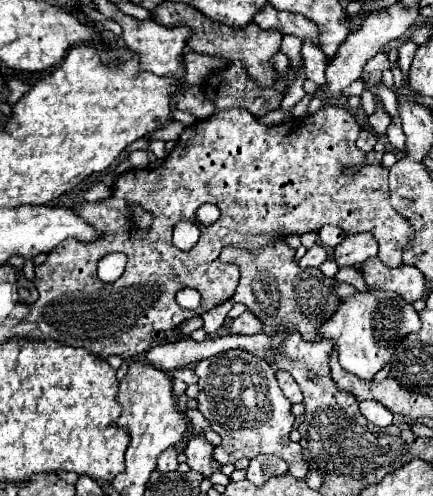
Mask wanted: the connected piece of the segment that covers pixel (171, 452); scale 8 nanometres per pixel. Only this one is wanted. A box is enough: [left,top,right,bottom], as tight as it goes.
[158,448,178,472]

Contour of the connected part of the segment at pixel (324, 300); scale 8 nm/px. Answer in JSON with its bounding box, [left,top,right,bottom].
[220,238,340,340]

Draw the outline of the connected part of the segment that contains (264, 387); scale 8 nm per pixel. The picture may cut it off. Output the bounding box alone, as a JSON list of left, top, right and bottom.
[194,350,308,476]

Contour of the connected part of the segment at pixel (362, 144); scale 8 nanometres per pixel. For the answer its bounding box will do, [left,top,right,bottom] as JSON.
[356,130,378,152]

